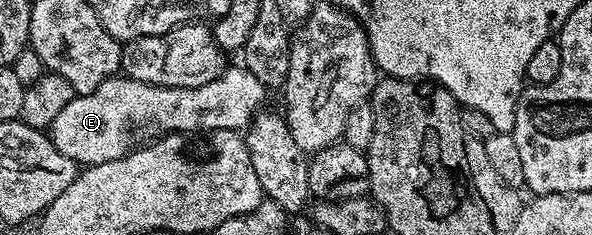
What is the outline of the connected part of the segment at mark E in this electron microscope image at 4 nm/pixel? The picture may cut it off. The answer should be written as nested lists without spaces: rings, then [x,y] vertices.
[[[244,66],[227,67],[212,82],[195,88],[171,88],[163,90],[155,84],[145,84],[132,77],[119,74],[109,76],[96,90],[83,96],[75,95],[64,110],[60,110],[56,122],[48,129],[50,141],[79,166],[119,160],[135,147],[134,131],[145,124],[166,128],[170,134],[191,134],[197,128],[217,130],[233,128],[245,130],[250,121],[263,111],[262,104],[268,89]]]

